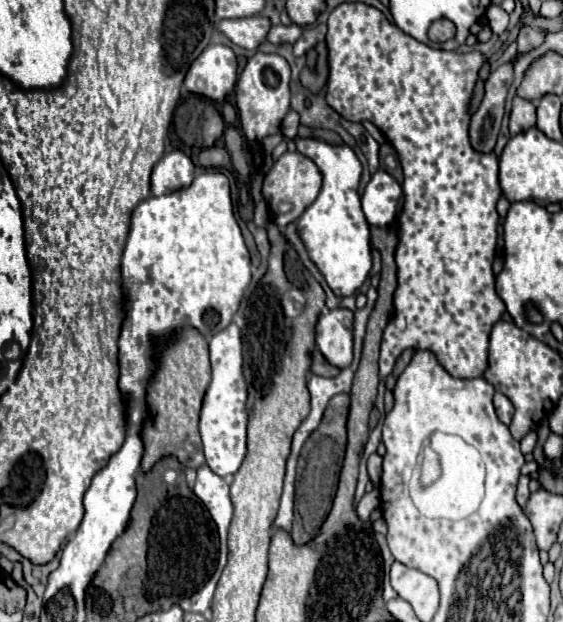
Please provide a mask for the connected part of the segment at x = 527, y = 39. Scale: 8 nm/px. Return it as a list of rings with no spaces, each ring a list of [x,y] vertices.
[[[521,26],[519,36],[517,36],[519,50],[527,52],[527,50],[531,50],[531,48],[539,46],[539,44],[543,42],[543,36],[545,36],[545,32],[543,32],[543,30],[541,30],[541,32],[535,32],[535,28],[531,28],[531,26]]]

